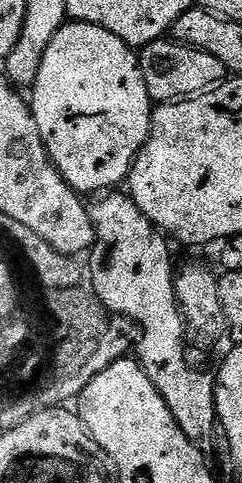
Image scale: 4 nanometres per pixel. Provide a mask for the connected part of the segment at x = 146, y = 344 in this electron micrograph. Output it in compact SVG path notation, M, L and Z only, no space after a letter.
M108 191L93 201L96 202L91 202L90 212L96 244L90 250L90 289L109 314L131 321L138 330L138 360L144 374L154 383L166 407L170 407L186 439L205 443L218 433L216 378L211 372L192 373L184 362L186 326L176 301L176 273L168 250L169 238L142 215L127 192Z

